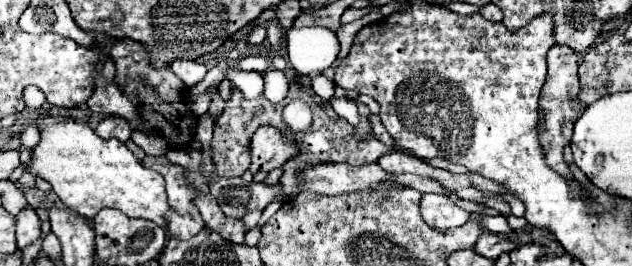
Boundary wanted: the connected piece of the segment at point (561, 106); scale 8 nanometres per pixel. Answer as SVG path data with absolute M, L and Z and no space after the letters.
M554 45L550 49L548 57L552 61L552 83L544 83L542 93L540 93L540 107L538 107L538 113L540 113L540 121L538 121L540 145L542 145L542 151L544 151L544 157L546 157L546 163L550 165L550 169L560 173L568 181L576 181L572 171L568 169L568 165L562 159L562 151L572 139L574 123L578 121L578 117L586 109L586 105L578 103L578 89L580 89L578 55L576 55L576 51L572 51L566 45Z

